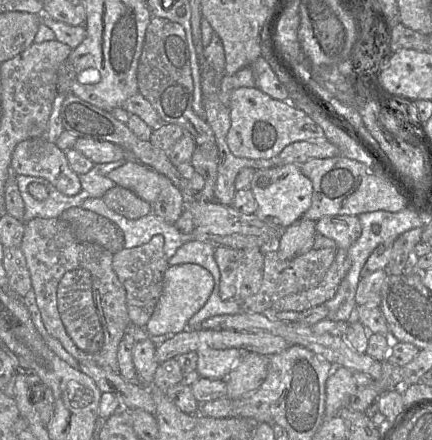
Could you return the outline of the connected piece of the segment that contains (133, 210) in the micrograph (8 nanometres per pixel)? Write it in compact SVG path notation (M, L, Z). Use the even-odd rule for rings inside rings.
M115 186L108 190L102 199L108 208L128 219L139 219L152 212L150 203L121 186Z

